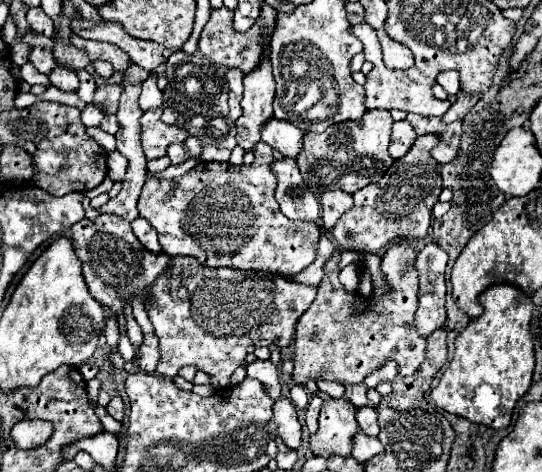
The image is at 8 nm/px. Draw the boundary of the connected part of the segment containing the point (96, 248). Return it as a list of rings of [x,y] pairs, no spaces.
[[[100,214],[96,220],[82,218],[70,228],[70,240],[76,250],[78,260],[82,262],[82,276],[88,286],[88,292],[100,302],[110,314],[122,310],[124,300],[130,300],[134,294],[144,300],[148,288],[154,280],[168,268],[168,254],[148,252],[134,236],[128,220],[122,220],[114,214]]]

